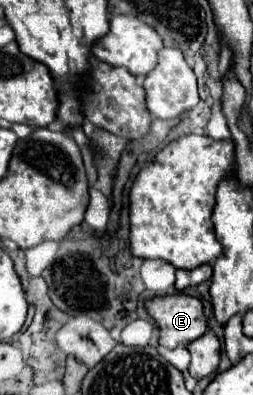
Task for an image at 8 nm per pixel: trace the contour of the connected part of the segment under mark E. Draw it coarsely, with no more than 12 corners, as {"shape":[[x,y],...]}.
{"shape":[[157,296],[147,312],[159,344],[185,348],[207,332],[193,296]]}

